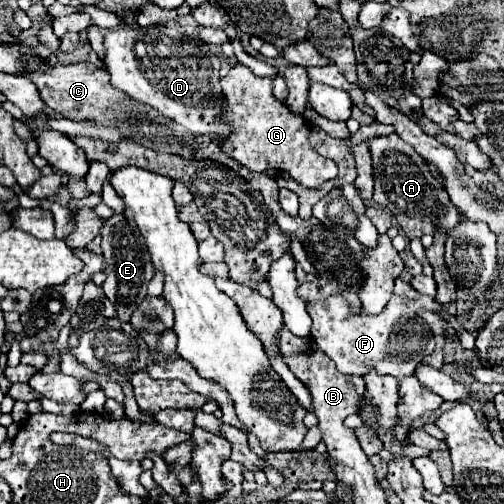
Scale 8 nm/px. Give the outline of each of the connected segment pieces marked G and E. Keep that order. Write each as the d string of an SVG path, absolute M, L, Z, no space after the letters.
M236 63L230 69L230 73L222 79L222 89L226 93L226 107L222 107L222 119L226 119L234 127L234 133L230 135L230 139L222 139L222 149L232 159L242 163L250 171L258 171L258 173L268 171L268 169L286 171L286 173L290 173L292 179L296 179L304 187L318 187L318 185L336 177L336 173L338 173L336 163L332 159L326 159L326 157L318 155L310 147L310 143L308 143L308 135L310 135L308 123L300 115L290 113L288 107L272 95L272 77L256 77L248 67L244 67L242 63Z
M116 215L106 219L106 223L102 227L102 255L106 259L106 281L102 283L104 295L114 303L116 313L118 313L116 317L122 323L128 323L132 311L146 297L148 281L154 275L152 259L150 259L144 239L138 231L138 225L130 223L126 217L116 217Z

